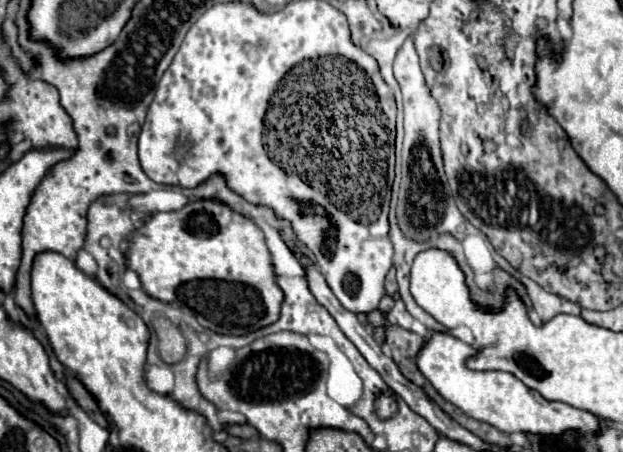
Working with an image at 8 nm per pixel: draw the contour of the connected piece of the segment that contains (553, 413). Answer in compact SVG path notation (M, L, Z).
M433 332L417 356L417 366L447 402L461 408L469 418L487 422L501 432L561 436L563 432L573 430L595 436L601 430L601 420L591 412L561 402L549 402L509 372L477 372L467 368L465 360L471 356L475 356L475 348L471 344L465 344L449 334Z

